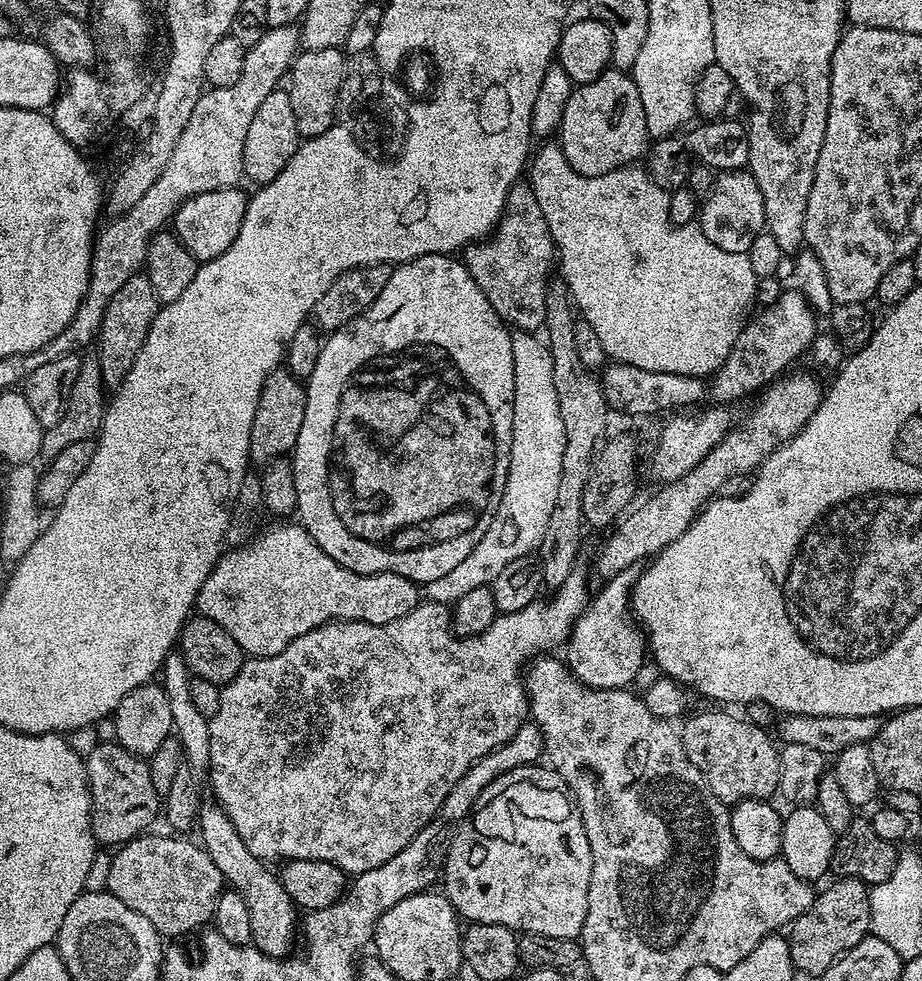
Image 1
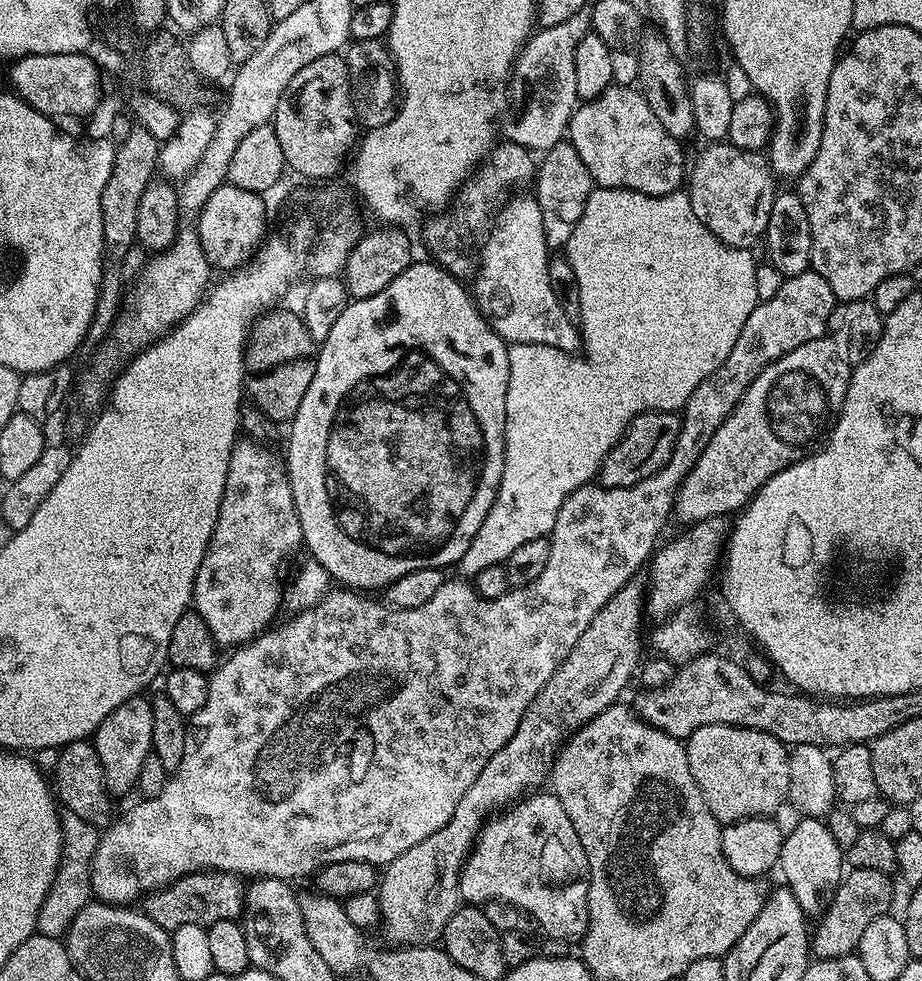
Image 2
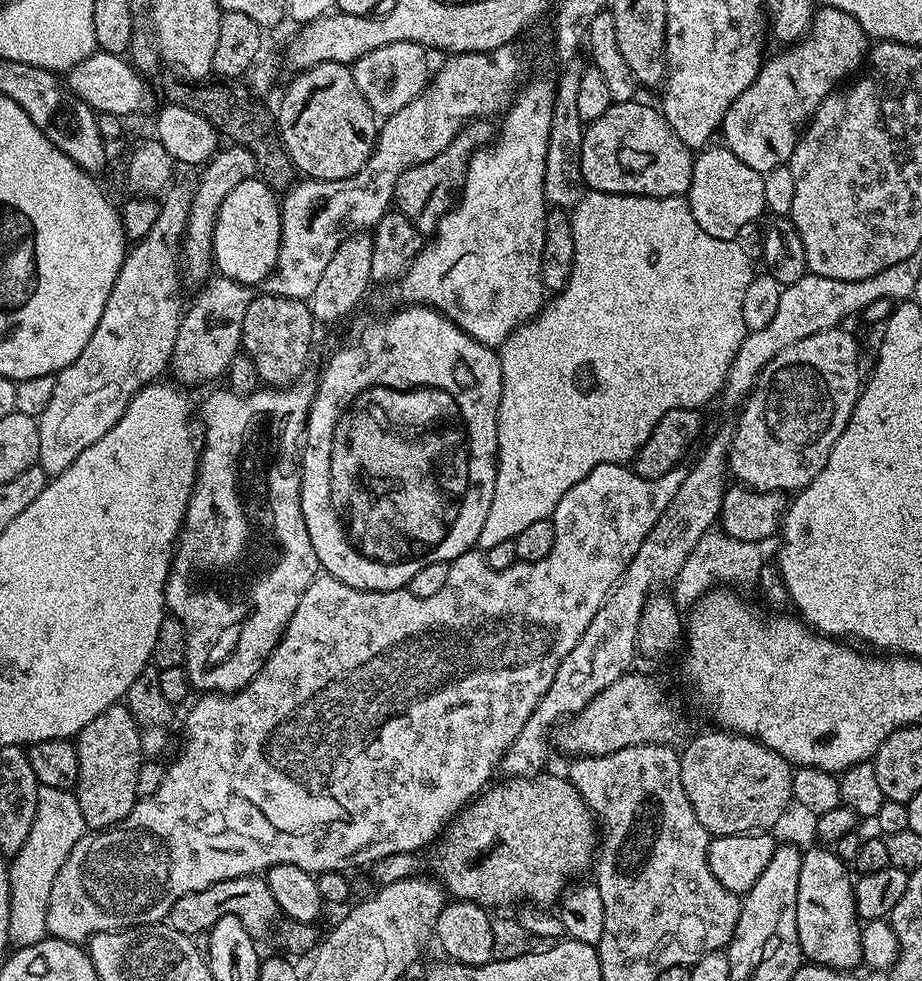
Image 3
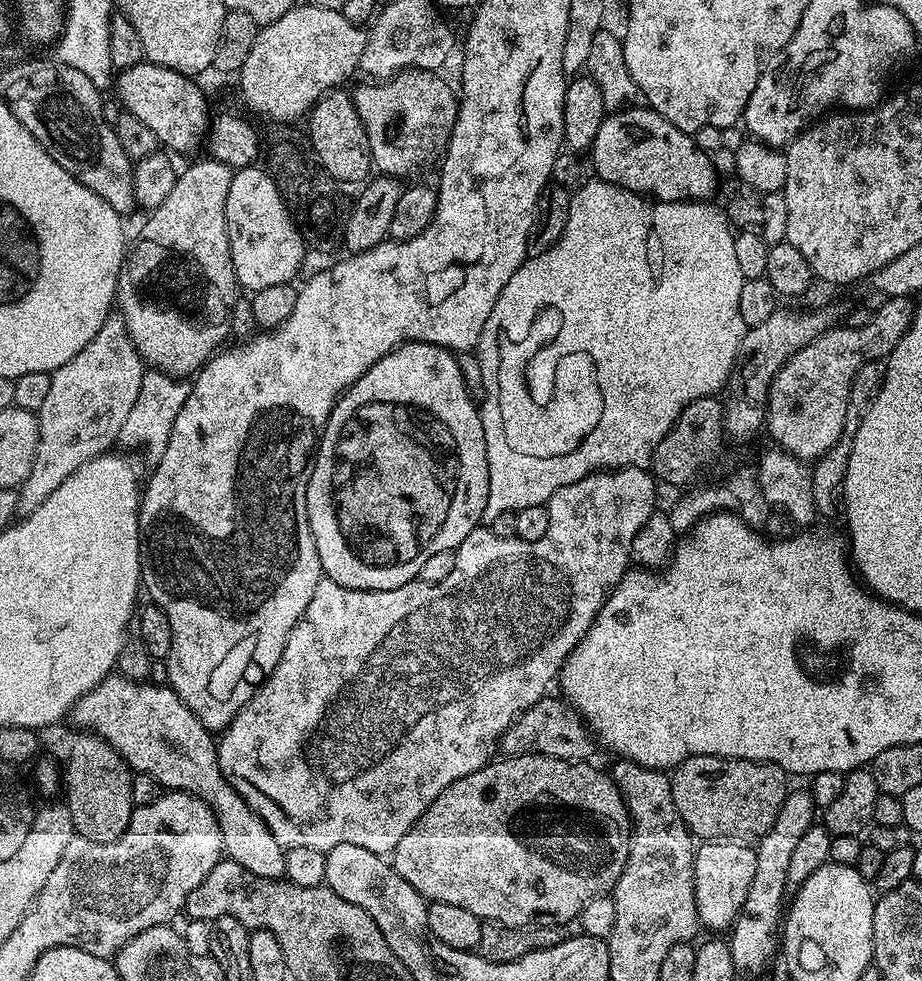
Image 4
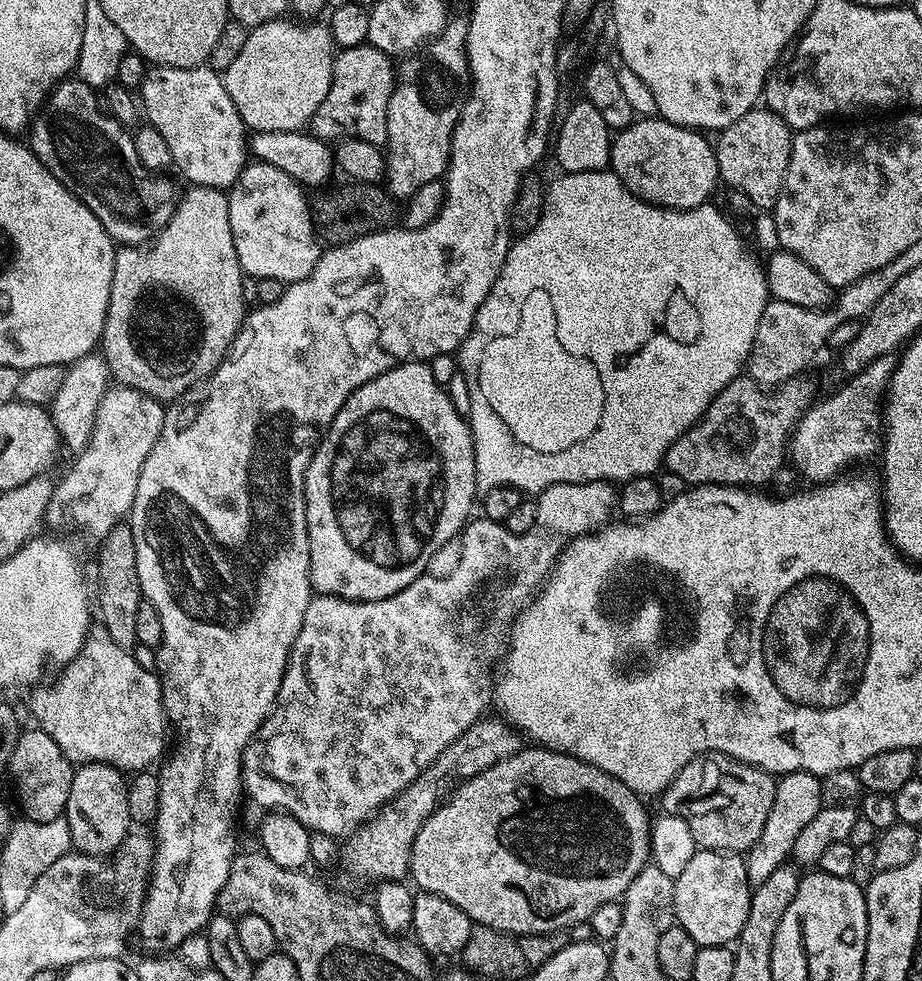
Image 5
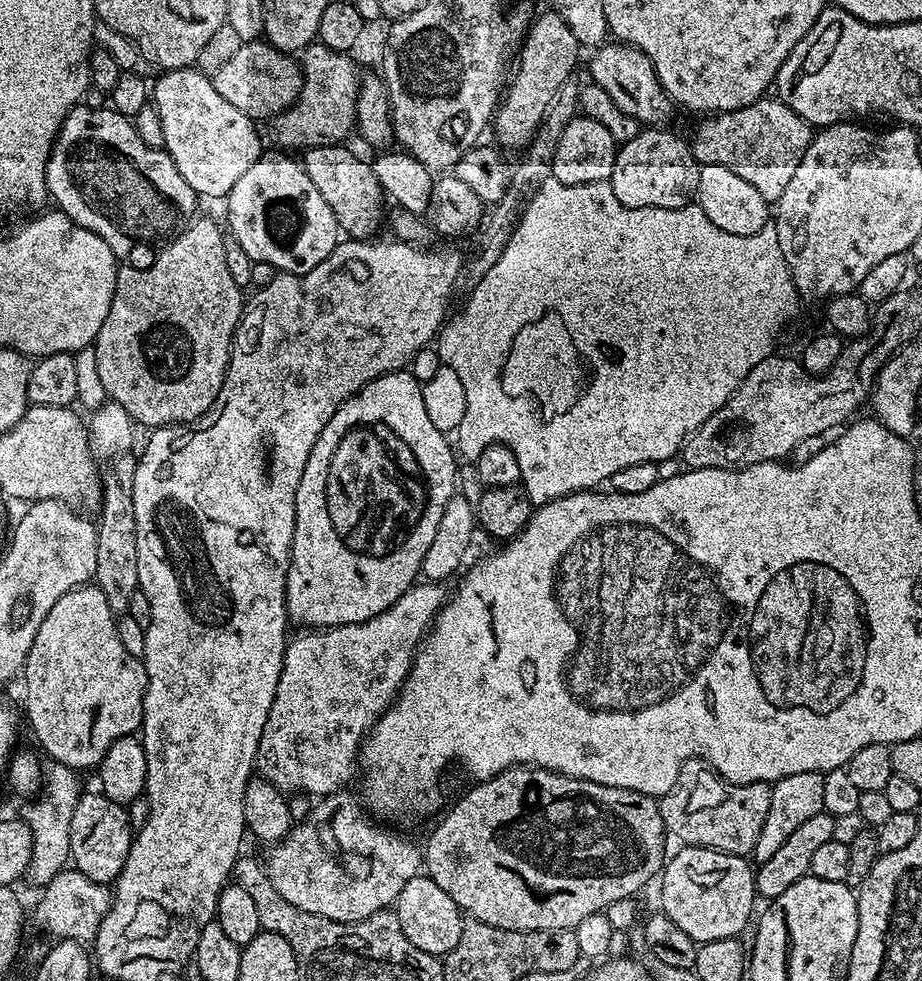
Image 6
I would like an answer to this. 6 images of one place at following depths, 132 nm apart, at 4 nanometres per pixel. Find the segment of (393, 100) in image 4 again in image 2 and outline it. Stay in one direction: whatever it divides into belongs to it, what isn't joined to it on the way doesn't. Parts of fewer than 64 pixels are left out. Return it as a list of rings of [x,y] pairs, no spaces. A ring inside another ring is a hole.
[[[509,140],[497,143],[472,175],[457,188],[456,195],[452,197],[452,203],[446,209],[446,214],[436,214],[423,221],[419,229],[420,236],[424,239],[425,246],[432,251],[431,259],[457,280],[471,281],[478,267],[478,256],[473,249],[481,243],[482,237],[490,227],[494,213],[501,207],[505,197],[513,190],[523,189],[520,188],[523,184],[531,185],[537,167],[537,161],[528,149]]]

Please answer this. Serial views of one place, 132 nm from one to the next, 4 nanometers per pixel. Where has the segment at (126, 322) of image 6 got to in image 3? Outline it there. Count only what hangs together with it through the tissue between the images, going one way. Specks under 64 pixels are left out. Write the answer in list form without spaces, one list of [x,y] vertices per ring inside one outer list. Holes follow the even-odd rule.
[[[239,146],[227,147],[221,147],[216,155],[199,169],[200,181],[192,188],[188,225],[182,241],[182,272],[187,279],[188,276],[192,280],[200,280],[199,282],[209,279],[214,268],[212,238],[218,210],[222,206],[222,202],[226,202],[226,194],[230,194],[230,190],[234,190],[234,186],[238,186],[238,182],[251,180],[257,175],[254,154],[250,150]]]

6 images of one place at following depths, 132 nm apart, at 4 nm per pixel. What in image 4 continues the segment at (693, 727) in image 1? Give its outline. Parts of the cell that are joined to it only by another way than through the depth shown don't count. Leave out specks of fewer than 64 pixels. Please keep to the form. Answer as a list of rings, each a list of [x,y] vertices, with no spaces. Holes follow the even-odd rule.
[[[692,756],[671,777],[674,806],[693,837],[704,842],[756,842],[765,836],[790,791],[789,773],[759,760]]]

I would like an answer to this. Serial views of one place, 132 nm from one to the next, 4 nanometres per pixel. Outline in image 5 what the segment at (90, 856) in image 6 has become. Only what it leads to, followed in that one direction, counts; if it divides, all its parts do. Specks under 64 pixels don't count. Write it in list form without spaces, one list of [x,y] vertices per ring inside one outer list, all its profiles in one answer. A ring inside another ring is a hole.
[[[81,764],[73,774],[70,796],[66,801],[63,816],[70,826],[72,848],[87,856],[111,857],[124,843],[133,827],[130,810],[126,806],[128,785],[125,773],[108,764]]]

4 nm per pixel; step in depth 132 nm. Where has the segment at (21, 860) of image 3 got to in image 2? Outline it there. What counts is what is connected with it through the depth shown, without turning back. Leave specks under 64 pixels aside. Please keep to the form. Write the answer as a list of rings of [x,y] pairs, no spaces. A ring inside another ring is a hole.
[[[71,814],[63,817],[64,825],[64,859],[48,897],[42,902],[36,932],[41,936],[67,937],[68,928],[74,922],[78,910],[82,910],[93,899],[92,895],[92,859],[101,838],[101,833],[90,822]]]

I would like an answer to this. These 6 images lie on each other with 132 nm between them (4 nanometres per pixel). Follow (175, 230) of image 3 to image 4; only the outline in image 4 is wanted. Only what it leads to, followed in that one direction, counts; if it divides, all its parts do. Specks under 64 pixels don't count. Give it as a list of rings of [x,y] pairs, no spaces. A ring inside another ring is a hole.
[[[112,314],[106,322],[102,322],[102,330],[98,330],[98,334],[94,334],[94,338],[90,338],[90,342],[86,342],[86,346],[78,350],[78,354],[74,354],[70,362],[66,362],[66,366],[52,373],[49,394],[42,401],[38,413],[40,441],[34,466],[18,489],[18,512],[21,517],[29,516],[34,510],[38,510],[38,506],[42,506],[42,502],[46,502],[46,498],[50,498],[50,494],[54,494],[54,490],[58,490],[58,486],[62,486],[62,482],[70,478],[70,474],[77,472],[95,456],[105,455],[119,441],[122,422],[126,422],[130,409],[138,398],[138,390],[142,390],[145,371],[144,359],[138,354],[123,320],[119,315]]]

